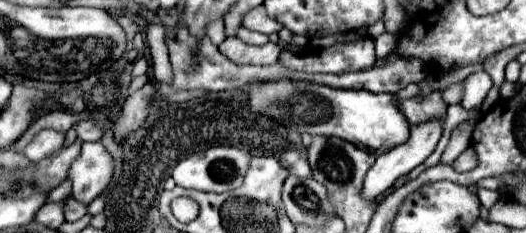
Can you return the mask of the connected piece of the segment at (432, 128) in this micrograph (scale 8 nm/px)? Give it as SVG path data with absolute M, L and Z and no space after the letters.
M431 119L431 121L419 123L419 125L413 125L413 127L411 127L411 137L409 137L407 143L397 145L397 147L393 147L391 151L381 153L381 155L377 157L375 165L367 171L361 197L363 197L363 199L369 199L369 201L375 199L375 197L381 195L385 189L389 189L399 177L407 175L411 169L415 169L417 165L421 165L421 163L435 151L435 145L437 145L441 133L443 133L443 125L441 125L441 121L437 121L437 119Z

